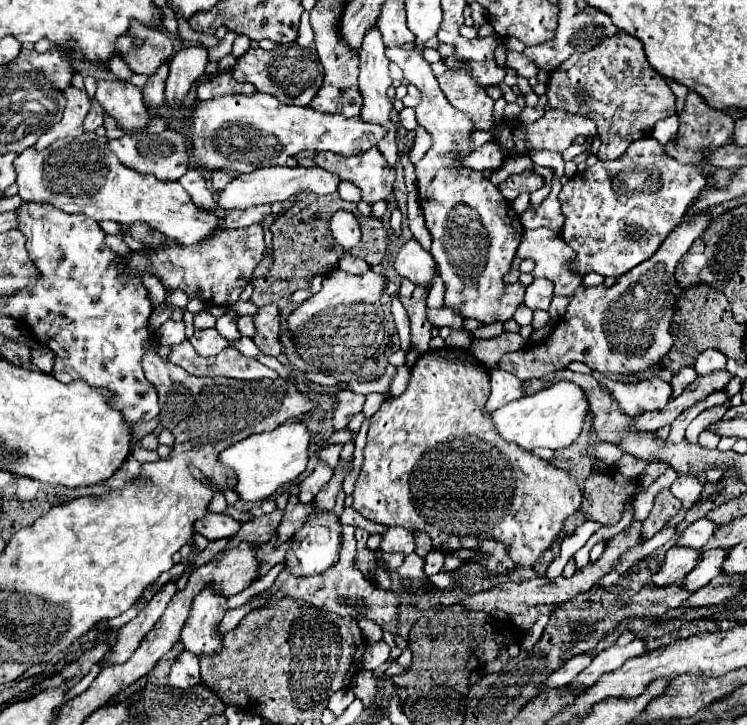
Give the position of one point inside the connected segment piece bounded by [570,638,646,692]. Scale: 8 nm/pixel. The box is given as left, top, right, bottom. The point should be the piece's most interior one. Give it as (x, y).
(609, 659)

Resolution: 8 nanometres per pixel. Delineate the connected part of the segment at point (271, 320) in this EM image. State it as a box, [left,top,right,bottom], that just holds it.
[252,304,282,356]

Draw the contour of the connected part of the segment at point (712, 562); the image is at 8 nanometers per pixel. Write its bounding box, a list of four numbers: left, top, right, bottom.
[684,548,730,590]

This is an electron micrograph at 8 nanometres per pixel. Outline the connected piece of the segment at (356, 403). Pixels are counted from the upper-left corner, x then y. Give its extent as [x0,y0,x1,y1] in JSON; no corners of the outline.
[334,390,364,430]

